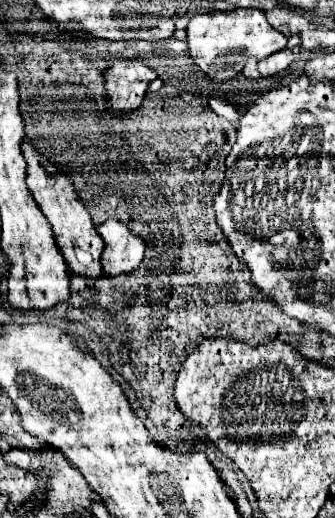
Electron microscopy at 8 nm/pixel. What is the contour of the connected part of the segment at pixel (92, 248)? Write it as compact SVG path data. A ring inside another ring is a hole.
M24 137L22 139L22 155L28 163L26 169L26 185L34 197L34 201L38 203L40 211L44 213L44 217L48 219L48 223L52 225L54 231L54 239L56 245L60 249L60 253L64 255L70 271L86 275L86 277L100 277L102 275L102 267L100 267L100 255L104 249L104 241L100 239L90 213L86 211L82 199L78 197L74 185L72 185L72 177L64 171L58 173L48 173L44 167L44 161L48 161L42 153L38 153L34 149L34 145Z

